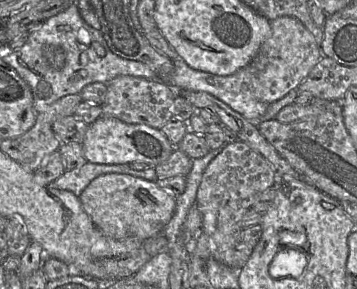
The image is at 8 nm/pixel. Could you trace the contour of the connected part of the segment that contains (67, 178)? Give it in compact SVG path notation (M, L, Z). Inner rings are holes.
M87 161L80 168L65 171L50 185L58 190L70 191L79 197L93 179L107 173L131 175L152 182L158 180L154 168L135 170L128 164L96 164Z

